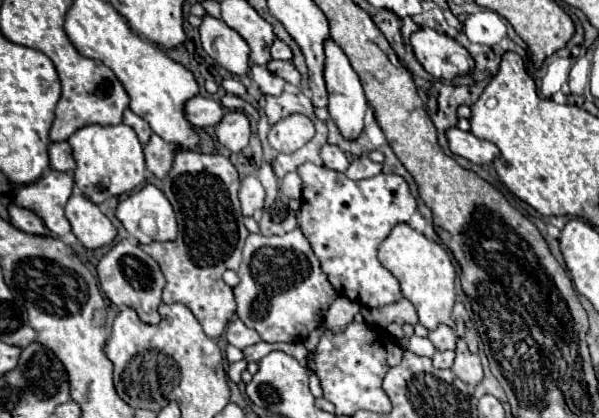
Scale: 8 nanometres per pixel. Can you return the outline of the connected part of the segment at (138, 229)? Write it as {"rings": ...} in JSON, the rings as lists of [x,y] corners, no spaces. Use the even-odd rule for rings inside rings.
{"rings":[[[153,185],[129,195],[117,205],[117,219],[141,245],[177,237],[177,221],[167,197]]]}

